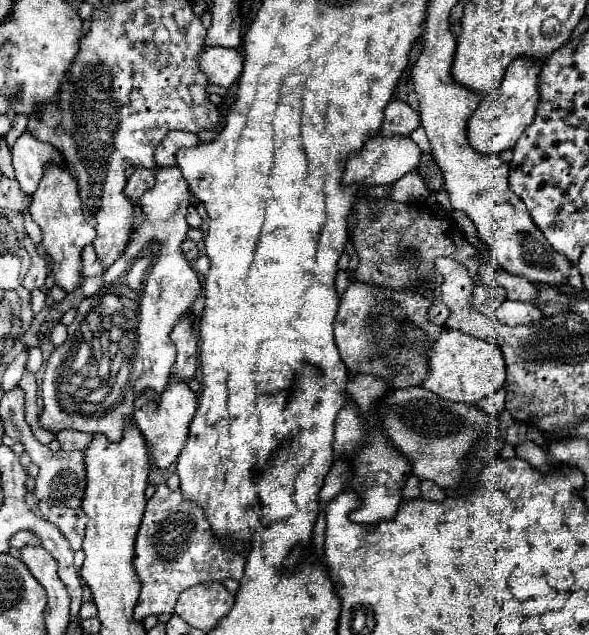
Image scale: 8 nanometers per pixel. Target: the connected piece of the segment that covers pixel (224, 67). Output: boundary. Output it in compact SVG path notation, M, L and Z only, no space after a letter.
M204 45L196 57L196 63L214 85L230 87L242 73L242 57L236 49L218 45Z

